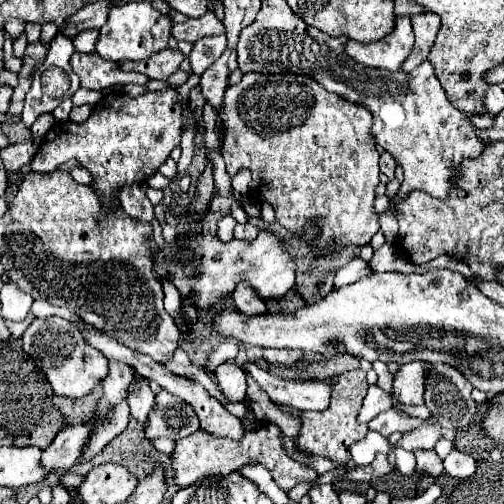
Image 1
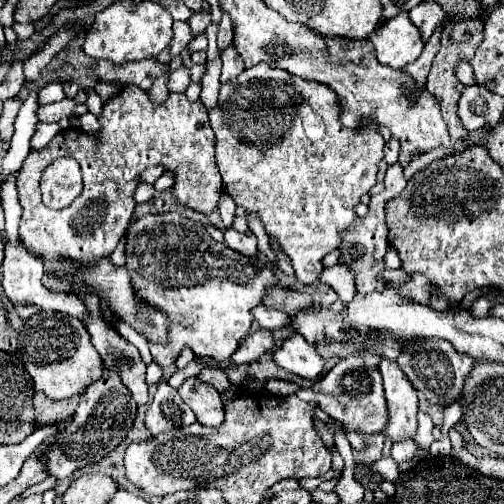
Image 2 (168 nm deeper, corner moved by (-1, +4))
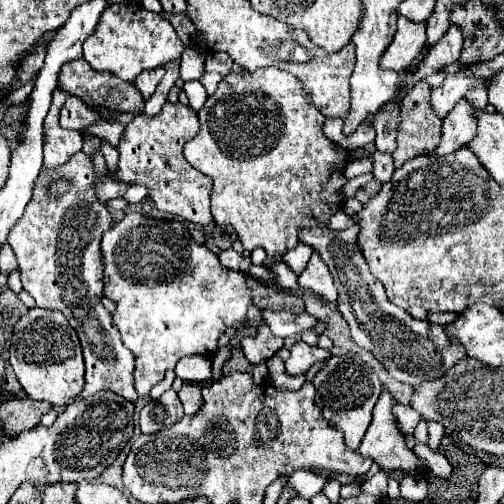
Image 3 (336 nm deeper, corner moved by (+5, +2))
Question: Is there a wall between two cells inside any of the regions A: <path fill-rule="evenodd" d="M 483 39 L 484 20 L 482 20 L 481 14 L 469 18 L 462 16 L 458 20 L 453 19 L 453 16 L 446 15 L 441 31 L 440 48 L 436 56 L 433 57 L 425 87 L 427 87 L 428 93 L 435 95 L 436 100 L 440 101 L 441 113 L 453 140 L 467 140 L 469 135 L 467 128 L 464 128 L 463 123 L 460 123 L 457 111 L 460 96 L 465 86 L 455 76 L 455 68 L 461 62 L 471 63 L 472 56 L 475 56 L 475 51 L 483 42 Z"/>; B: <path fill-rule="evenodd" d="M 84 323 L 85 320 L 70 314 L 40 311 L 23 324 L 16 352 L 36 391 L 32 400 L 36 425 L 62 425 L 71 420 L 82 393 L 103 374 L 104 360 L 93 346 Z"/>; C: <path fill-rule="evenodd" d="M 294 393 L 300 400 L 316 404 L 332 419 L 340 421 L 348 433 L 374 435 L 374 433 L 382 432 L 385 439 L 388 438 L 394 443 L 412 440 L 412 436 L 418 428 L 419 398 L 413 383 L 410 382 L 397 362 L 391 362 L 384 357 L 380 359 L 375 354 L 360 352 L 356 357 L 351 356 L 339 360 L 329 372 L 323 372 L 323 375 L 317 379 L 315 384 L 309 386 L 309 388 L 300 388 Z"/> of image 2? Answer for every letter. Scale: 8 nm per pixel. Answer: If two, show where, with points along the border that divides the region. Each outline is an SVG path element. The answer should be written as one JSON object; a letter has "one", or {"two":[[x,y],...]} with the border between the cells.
{"A":"one","B":{"two":[[36,391],[39,390],[52,399],[62,399],[78,394],[80,396]]},"C":{"two":[[380,359],[377,368],[381,376],[383,394],[387,405],[387,424],[382,433]]}}

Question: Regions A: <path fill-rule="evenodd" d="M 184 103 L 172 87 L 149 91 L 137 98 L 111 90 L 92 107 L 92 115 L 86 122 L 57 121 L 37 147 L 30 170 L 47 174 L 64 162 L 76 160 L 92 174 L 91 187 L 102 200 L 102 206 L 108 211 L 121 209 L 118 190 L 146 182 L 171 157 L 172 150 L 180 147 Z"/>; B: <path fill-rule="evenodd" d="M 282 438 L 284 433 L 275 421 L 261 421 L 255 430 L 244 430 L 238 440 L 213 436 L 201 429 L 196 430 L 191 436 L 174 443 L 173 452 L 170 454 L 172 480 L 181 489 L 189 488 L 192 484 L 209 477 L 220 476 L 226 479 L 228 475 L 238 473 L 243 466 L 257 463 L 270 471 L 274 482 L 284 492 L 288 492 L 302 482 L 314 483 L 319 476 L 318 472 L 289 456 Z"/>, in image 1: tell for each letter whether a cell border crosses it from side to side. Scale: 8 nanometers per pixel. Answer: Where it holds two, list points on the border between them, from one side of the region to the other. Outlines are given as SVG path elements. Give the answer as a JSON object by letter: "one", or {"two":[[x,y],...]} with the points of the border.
{"A":"one","B":"one"}

